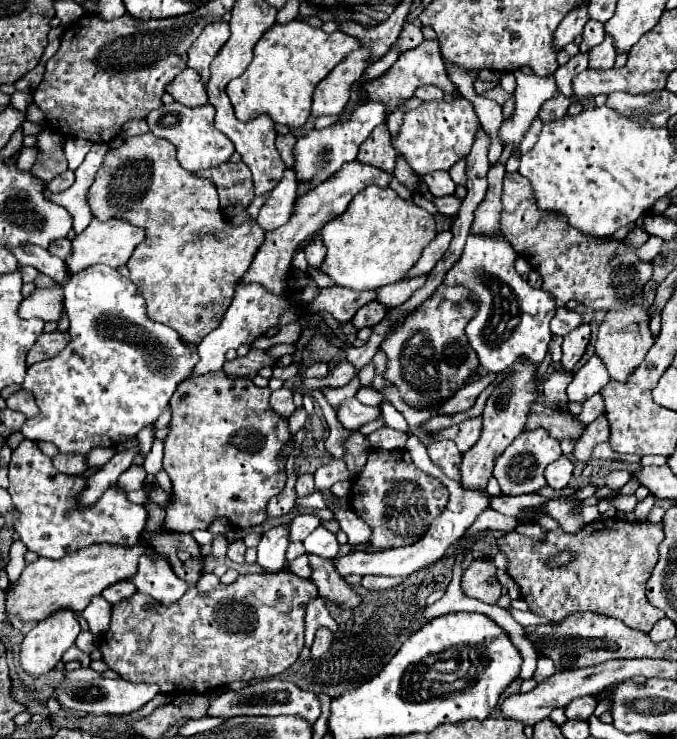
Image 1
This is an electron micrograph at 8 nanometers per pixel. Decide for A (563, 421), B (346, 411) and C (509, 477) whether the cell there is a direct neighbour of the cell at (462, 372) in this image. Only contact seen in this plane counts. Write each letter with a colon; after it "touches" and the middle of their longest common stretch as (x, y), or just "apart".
A: apart
B: apart
C: apart

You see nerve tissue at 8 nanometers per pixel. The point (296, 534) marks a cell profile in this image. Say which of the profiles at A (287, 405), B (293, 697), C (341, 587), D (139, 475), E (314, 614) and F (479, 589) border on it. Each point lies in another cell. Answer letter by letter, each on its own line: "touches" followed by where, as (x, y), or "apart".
A: apart
B: apart
C: apart
D: apart
E: apart
F: apart

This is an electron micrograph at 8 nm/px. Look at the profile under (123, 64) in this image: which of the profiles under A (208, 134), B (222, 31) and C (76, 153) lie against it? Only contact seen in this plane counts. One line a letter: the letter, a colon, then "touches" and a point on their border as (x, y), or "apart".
A: touches (152, 110)
B: touches (187, 54)
C: touches (79, 137)

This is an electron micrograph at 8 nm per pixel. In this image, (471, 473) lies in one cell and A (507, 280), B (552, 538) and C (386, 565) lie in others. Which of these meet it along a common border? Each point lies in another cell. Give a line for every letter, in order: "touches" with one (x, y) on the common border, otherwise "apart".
A: touches (523, 362)
B: apart
C: touches (467, 490)

